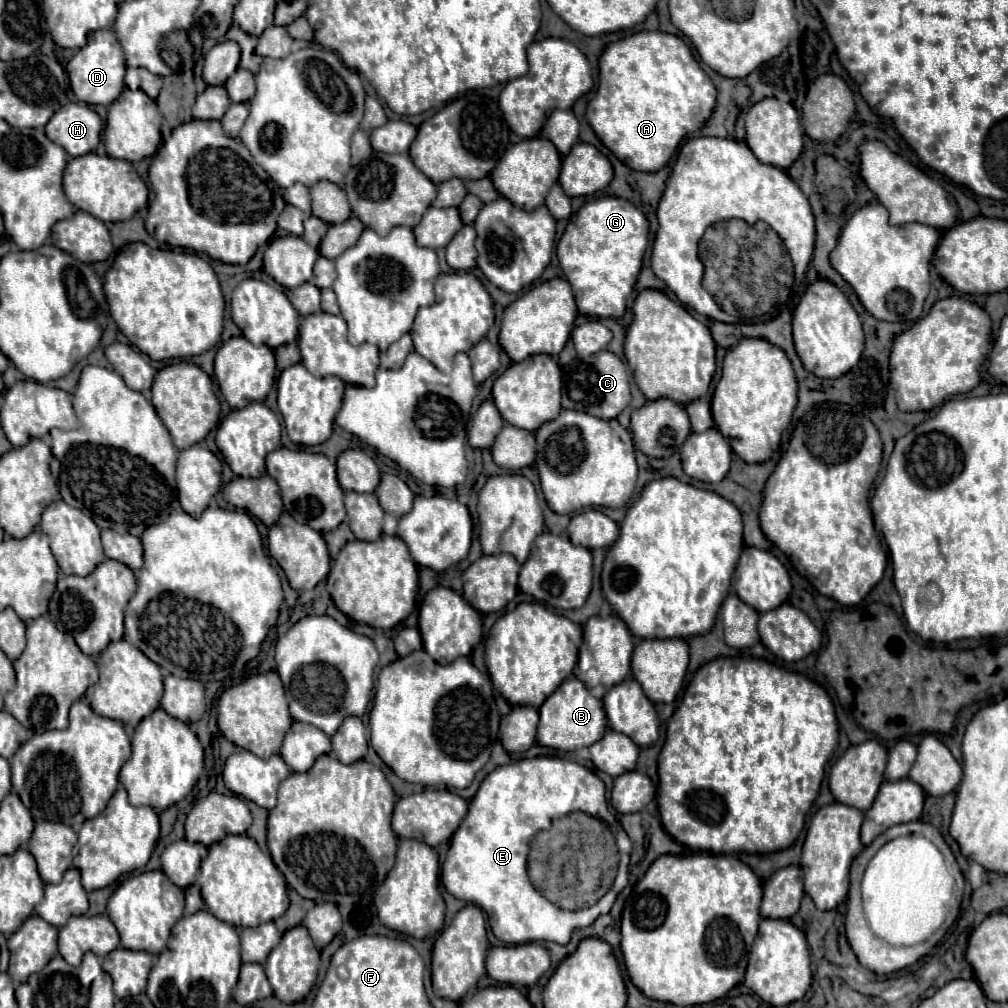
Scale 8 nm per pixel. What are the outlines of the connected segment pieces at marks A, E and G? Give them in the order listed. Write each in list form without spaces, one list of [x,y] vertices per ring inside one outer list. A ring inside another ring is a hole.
[[[640,31],[608,45],[600,57],[599,83],[586,117],[598,139],[630,169],[660,171],[682,137],[702,129],[716,105],[716,87],[676,35]]]
[[[558,757],[520,759],[496,767],[480,783],[464,821],[450,841],[446,863],[442,865],[442,885],[456,899],[480,907],[488,915],[492,933],[504,943],[522,945],[532,941],[554,941],[558,945],[568,945],[576,929],[590,927],[596,917],[606,915],[612,909],[618,893],[628,883],[632,843],[618,819],[610,813],[604,793],[604,783],[590,769]],[[572,811],[584,811],[604,819],[612,829],[620,851],[620,867],[614,887],[596,905],[580,911],[554,907],[532,887],[526,873],[530,839],[540,829],[550,829],[552,819],[564,817]]]
[[[600,197],[586,203],[568,223],[556,253],[568,283],[574,289],[578,312],[582,315],[620,319],[626,301],[634,291],[642,257],[648,247],[648,221],[640,209],[620,197]]]

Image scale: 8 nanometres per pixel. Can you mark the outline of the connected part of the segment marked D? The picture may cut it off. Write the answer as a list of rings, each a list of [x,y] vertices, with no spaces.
[[[102,29],[96,31],[88,37],[86,47],[82,47],[66,65],[70,85],[74,95],[88,105],[110,105],[122,91],[124,87],[124,73],[126,73],[126,63],[124,63],[124,53],[120,43],[116,41],[116,33],[112,29]]]

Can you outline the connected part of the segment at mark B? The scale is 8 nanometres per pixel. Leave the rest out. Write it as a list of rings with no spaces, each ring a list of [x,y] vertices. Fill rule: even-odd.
[[[576,677],[566,679],[540,707],[540,725],[538,725],[538,743],[560,749],[560,751],[576,751],[582,747],[590,747],[600,741],[606,731],[606,717],[602,709],[602,701],[592,697],[584,683]]]

